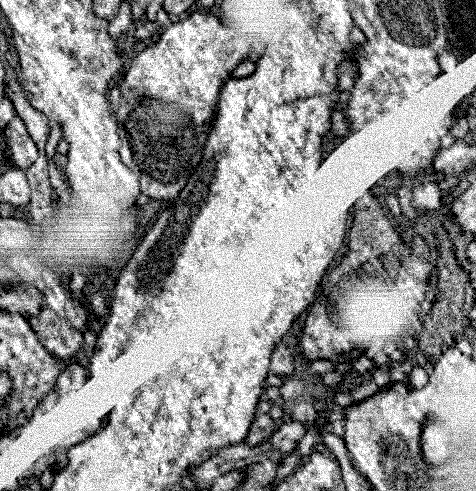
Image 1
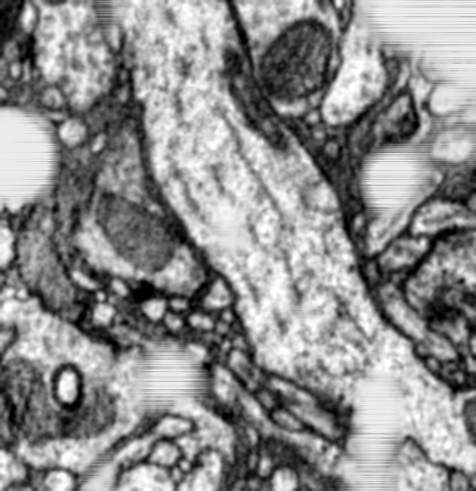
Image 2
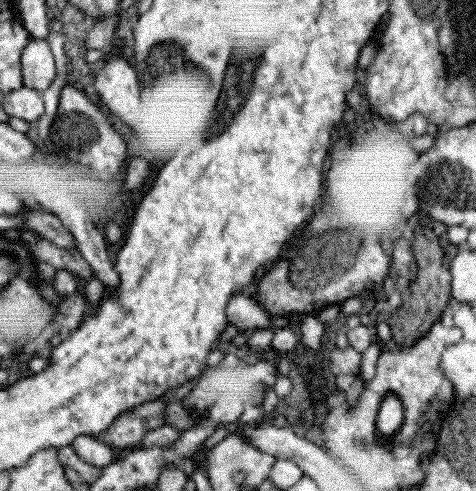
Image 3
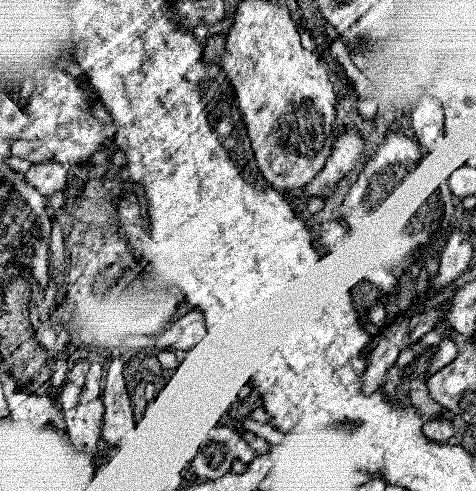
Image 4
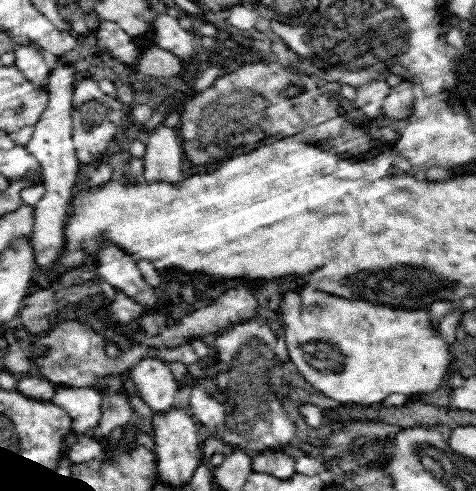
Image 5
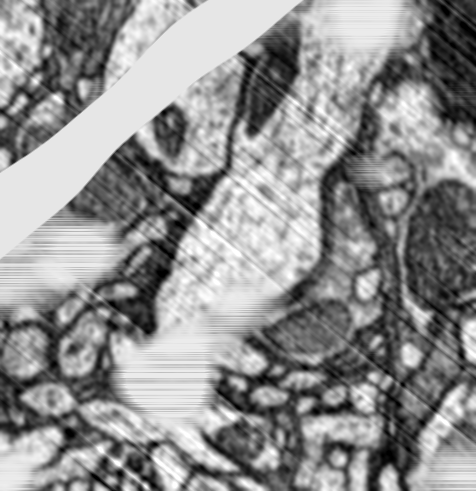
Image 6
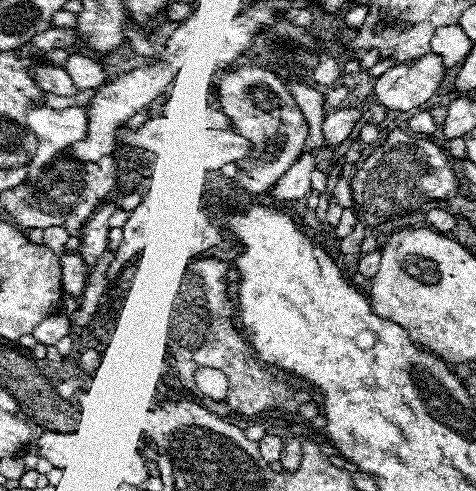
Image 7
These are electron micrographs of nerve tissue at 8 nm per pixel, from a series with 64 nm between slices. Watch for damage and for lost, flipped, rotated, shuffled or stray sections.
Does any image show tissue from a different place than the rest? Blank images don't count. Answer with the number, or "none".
none

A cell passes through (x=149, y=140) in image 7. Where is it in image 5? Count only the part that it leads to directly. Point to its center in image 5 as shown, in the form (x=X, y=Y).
(x=121, y=272)

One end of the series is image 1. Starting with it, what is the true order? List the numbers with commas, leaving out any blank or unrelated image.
1, 2, 3, 4, 5, 6, 7

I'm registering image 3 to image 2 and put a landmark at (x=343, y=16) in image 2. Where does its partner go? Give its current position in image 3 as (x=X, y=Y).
(x=135, y=25)

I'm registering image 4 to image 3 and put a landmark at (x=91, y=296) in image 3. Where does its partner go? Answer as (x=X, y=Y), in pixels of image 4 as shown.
(x=399, y=373)

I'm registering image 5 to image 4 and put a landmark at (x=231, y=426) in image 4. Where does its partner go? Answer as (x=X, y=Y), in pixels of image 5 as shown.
(x=112, y=135)

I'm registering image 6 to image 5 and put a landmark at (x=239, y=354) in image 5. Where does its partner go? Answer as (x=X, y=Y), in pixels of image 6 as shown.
(x=109, y=209)

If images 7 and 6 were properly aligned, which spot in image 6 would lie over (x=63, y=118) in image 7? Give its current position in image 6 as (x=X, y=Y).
(x=159, y=457)

